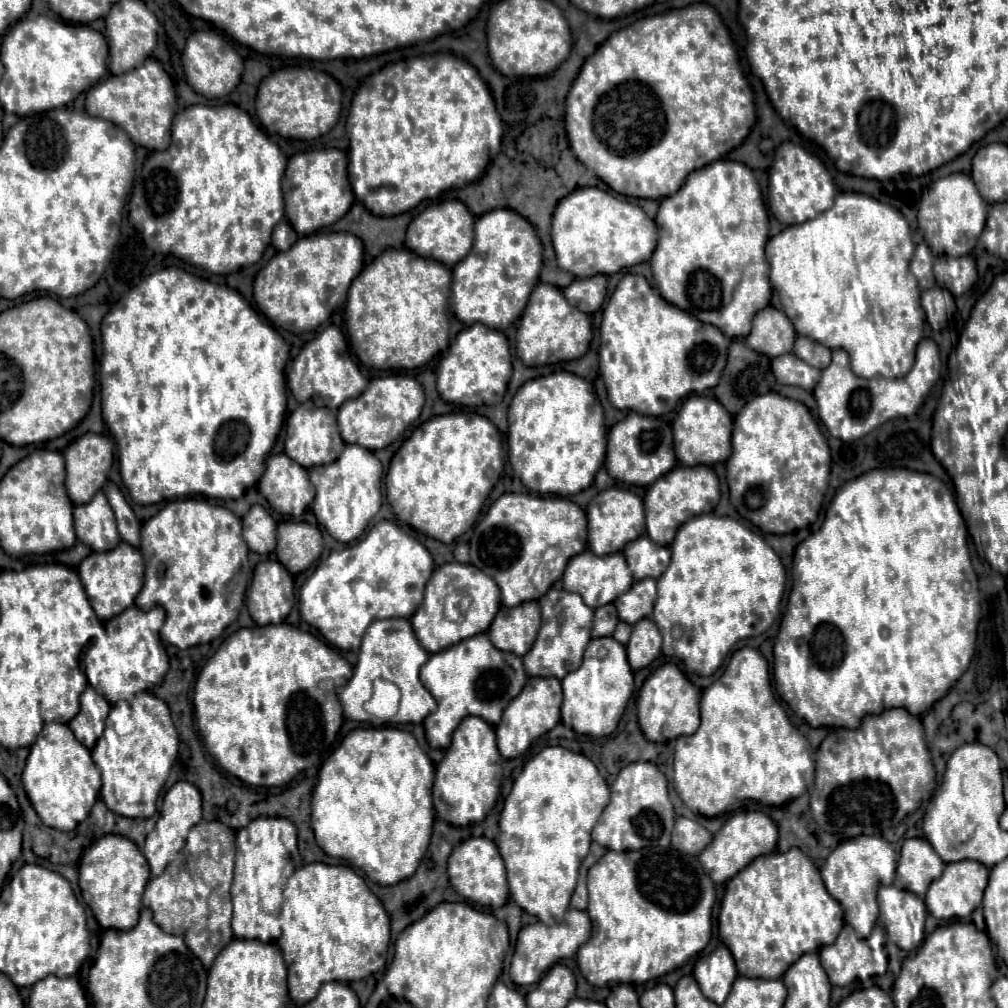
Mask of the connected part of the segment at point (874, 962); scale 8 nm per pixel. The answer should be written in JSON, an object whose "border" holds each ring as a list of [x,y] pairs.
{"border":[[[844,925],[840,935],[834,943],[820,949],[820,963],[824,971],[828,973],[828,979],[832,985],[849,985],[852,981],[866,981],[872,975],[884,975],[888,968],[888,955],[883,945],[884,931],[875,926],[871,935],[866,939],[860,939],[852,927]]]}

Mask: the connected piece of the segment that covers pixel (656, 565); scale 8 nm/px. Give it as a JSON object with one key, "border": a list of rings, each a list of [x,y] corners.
{"border":[[[642,535],[624,547],[624,557],[636,581],[646,577],[658,579],[670,563],[670,549],[654,543],[648,535]]]}

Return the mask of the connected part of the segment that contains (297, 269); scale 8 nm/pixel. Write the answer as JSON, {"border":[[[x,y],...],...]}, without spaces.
{"border":[[[312,233],[300,237],[288,251],[276,253],[254,279],[254,299],[258,309],[276,325],[290,333],[306,333],[326,323],[330,315],[346,303],[352,279],[362,271],[364,247],[352,233]]]}

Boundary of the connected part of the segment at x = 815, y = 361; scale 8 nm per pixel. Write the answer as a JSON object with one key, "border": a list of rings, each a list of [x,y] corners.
{"border":[[[798,335],[794,343],[794,355],[800,357],[804,363],[824,369],[830,363],[830,349],[824,347],[822,343],[816,343],[816,339],[808,339],[806,335]]]}

